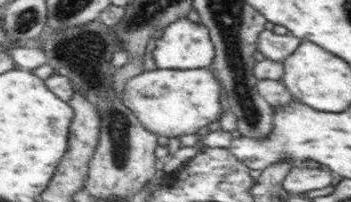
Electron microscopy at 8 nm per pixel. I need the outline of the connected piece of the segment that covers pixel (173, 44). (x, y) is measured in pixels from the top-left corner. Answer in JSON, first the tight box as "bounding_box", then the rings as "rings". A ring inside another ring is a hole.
{"bounding_box":[152,17,215,70],"rings":[[[187,17],[170,22],[155,44],[152,58],[157,69],[190,70],[204,68],[213,64],[215,57],[215,46],[210,38],[209,30],[202,23],[194,23]]]}

